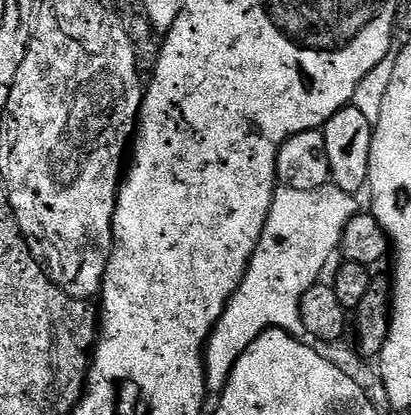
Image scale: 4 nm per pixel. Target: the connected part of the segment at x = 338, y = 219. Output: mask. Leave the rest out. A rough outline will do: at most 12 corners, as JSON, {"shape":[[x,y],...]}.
{"shape":[[275,191],[242,285],[206,344],[221,393],[260,333],[303,335],[351,193]]}

